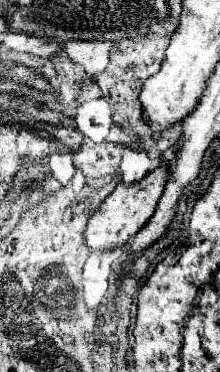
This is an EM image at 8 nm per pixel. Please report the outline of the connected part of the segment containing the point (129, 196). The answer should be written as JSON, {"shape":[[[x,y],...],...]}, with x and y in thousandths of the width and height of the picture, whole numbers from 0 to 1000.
{"shape":[[[736,430],[727,446],[700,452],[682,468],[664,468],[645,484],[627,484],[609,495],[536,489],[518,516],[455,548],[455,559],[400,591],[400,608],[391,608],[391,624],[382,624],[391,656],[418,672],[491,672],[491,667],[564,661],[600,634],[618,634],[618,624],[700,575],[709,543],[727,538],[727,522],[755,500],[755,484],[764,484],[764,468],[745,468],[745,430]]]}

